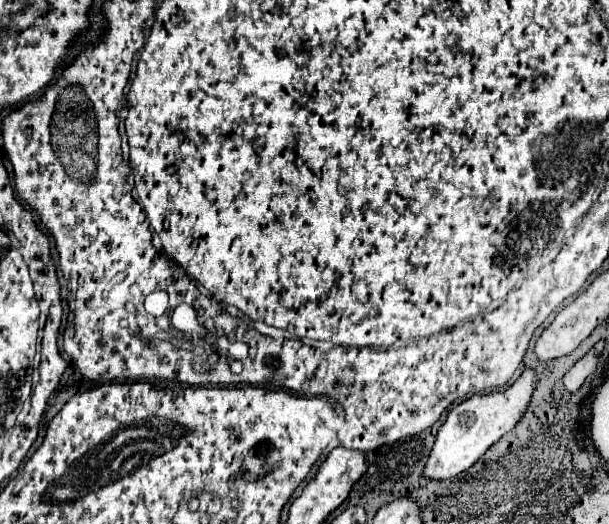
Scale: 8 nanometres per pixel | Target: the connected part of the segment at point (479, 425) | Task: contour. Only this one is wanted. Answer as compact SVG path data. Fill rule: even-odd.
M525 371L511 387L503 391L473 395L453 405L451 411L447 413L445 423L437 431L437 439L423 469L423 477L433 481L443 481L467 471L499 437L503 437L505 433L509 433L509 429L517 425L523 411L527 409L535 385L537 385L537 375L533 371Z

